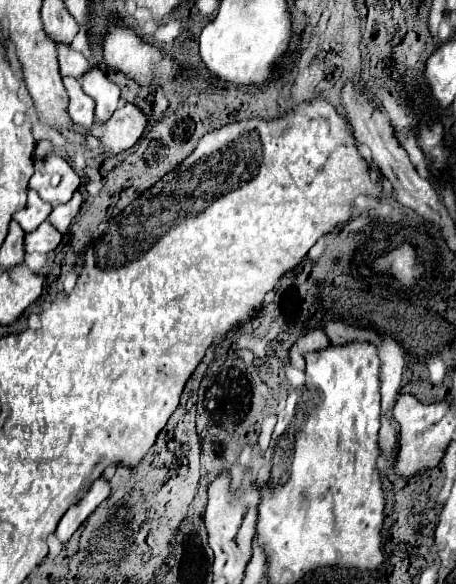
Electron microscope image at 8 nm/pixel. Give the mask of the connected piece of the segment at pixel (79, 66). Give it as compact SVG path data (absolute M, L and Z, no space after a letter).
M57 45L57 49L59 49L59 67L63 75L81 79L91 69L89 61L79 51L69 49L69 45Z

